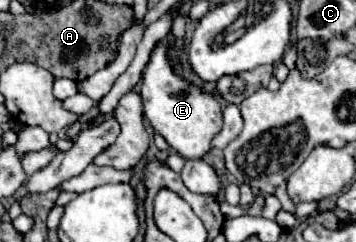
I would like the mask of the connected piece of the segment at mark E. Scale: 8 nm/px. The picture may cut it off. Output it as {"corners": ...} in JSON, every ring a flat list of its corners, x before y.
{"corners":[[169,38,159,40,151,50,151,58,143,70,141,98,145,106,145,118,151,122,155,132,159,132,183,158,203,158,211,150,211,140,221,130,221,104,211,92,205,92,203,88,175,74,167,46]]}

